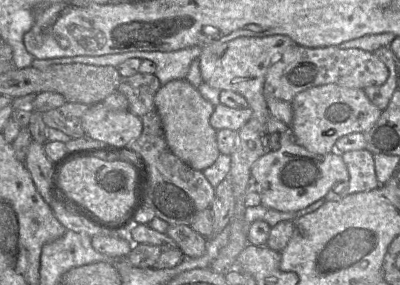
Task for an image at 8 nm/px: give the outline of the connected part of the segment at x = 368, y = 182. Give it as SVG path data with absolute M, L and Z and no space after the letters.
M367 149L341 153L349 172L348 186L339 194L340 199L356 192L370 191L381 184L375 173L374 154Z

